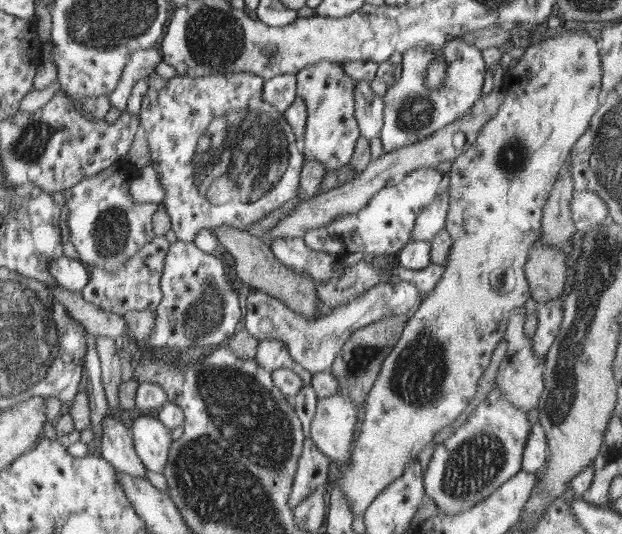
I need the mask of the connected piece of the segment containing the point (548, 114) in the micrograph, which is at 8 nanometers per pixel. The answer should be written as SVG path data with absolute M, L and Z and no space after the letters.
M558 32L553 38L541 41L531 41L526 47L525 52L517 61L515 66L505 69L506 79L502 86L507 92L505 103L501 103L501 109L493 119L483 125L479 131L477 139L465 153L457 157L452 163L450 175L450 198L449 209L446 217L445 229L450 234L453 245L449 251L449 257L445 264L445 271L437 281L435 289L425 297L421 298L418 307L413 311L413 315L406 321L402 336L392 347L392 350L382 363L381 371L373 388L369 390L366 401L365 418L362 423L362 430L357 435L352 447L352 456L348 461L348 466L341 470L342 477L338 480L338 485L344 493L344 497L350 503L350 510L354 515L364 515L369 504L387 487L392 481L399 479L407 466L417 458L423 451L427 443L433 441L433 437L447 425L451 425L457 417L463 415L463 411L469 407L471 399L477 393L477 383L481 379L485 369L491 361L491 354L499 345L501 339L506 337L506 327L509 316L515 309L523 309L525 301L531 296L529 284L524 274L524 265L527 261L529 252L533 249L535 241L540 239L542 227L542 213L547 203L549 194L553 191L554 183L560 176L560 171L566 168L566 164L575 143L580 140L581 135L589 128L593 115L599 110L602 87L601 87L601 56L599 43L585 34L575 32Z

